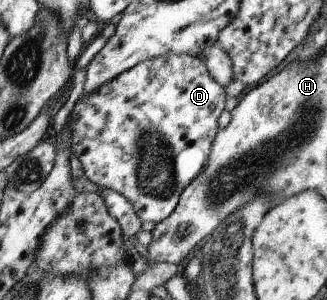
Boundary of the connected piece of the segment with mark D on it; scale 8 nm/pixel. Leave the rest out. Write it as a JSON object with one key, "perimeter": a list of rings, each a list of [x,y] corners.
{"perimeter":[[[166,54],[146,60],[145,62],[137,63],[132,69],[128,69],[112,81],[106,82],[100,89],[79,97],[79,100],[75,103],[68,117],[67,123],[73,131],[74,155],[78,157],[80,163],[82,163],[84,175],[92,181],[92,183],[99,185],[100,188],[108,187],[108,189],[121,193],[132,204],[135,214],[140,218],[142,223],[160,223],[173,213],[174,208],[180,201],[182,193],[184,193],[185,189],[197,178],[198,173],[201,173],[208,165],[214,139],[216,139],[216,135],[219,133],[218,117],[220,117],[220,113],[224,111],[224,101],[226,101],[224,89],[222,89],[221,84],[214,79],[209,68],[206,67],[204,61],[198,56],[193,56],[192,54]]]}

